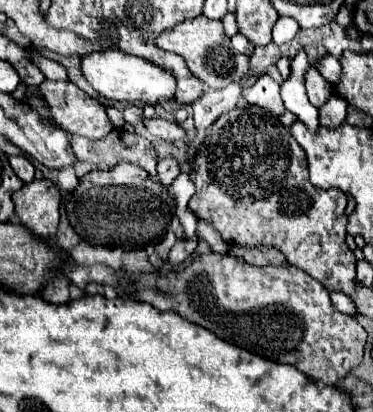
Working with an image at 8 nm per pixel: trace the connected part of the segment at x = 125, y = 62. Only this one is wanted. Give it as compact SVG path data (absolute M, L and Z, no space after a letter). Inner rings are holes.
M104 50L104 52L92 52L80 56L80 68L84 78L90 82L90 86L104 98L112 102L134 102L144 100L148 104L154 104L158 100L170 100L174 94L174 78L166 70L160 70L158 66L152 66L150 62L144 62L142 58L120 54L120 50Z

